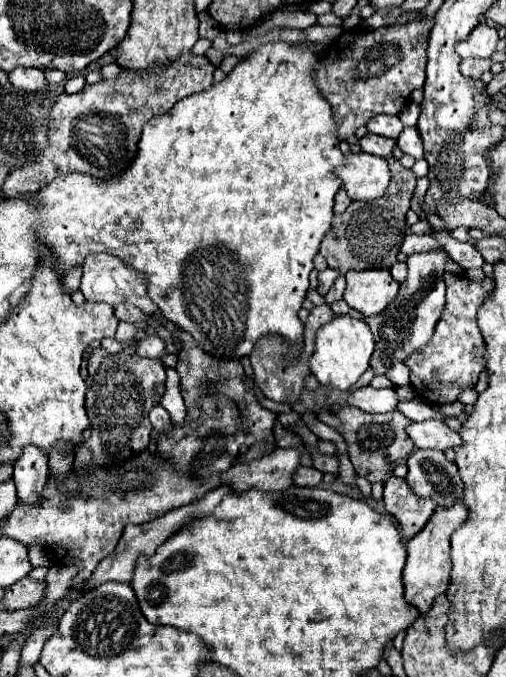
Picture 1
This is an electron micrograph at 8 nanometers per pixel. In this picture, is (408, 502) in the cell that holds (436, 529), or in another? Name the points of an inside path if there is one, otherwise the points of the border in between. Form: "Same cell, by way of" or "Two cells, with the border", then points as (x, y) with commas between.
Two cells, with the border (406, 543), (425, 528), (429, 518), (433, 516), (438, 507)

